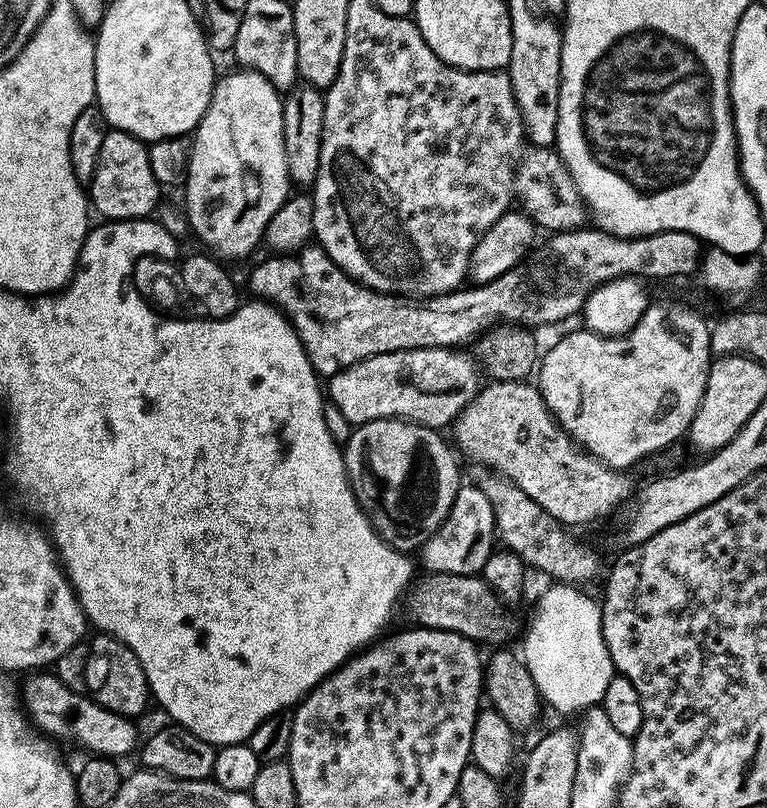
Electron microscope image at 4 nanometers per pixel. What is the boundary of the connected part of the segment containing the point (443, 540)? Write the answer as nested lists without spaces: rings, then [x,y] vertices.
[[[465,483],[454,498],[454,506],[450,514],[438,526],[438,530],[419,549],[420,560],[429,573],[462,574],[474,576],[480,574],[486,566],[487,559],[494,551],[494,541],[497,539],[496,519],[490,506],[490,498],[482,494],[475,483]]]

